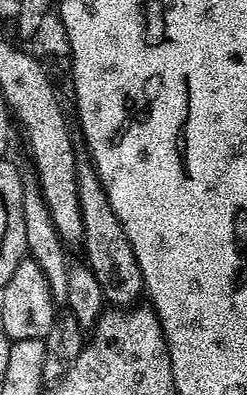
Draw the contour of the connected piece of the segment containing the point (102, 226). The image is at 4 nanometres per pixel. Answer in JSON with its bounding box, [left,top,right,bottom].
[78,161,144,308]

